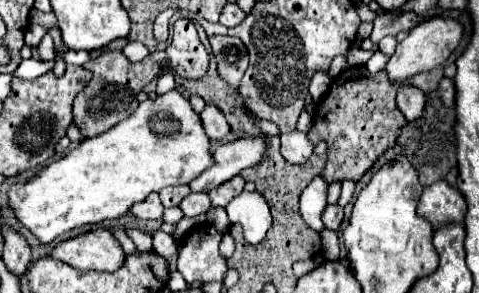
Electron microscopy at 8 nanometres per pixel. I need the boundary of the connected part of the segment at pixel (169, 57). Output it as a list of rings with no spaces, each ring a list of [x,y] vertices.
[[[180,18],[174,24],[172,44],[166,50],[152,52],[144,60],[134,62],[134,64],[122,52],[104,52],[96,60],[86,62],[84,68],[88,72],[92,72],[92,80],[74,98],[72,114],[74,114],[74,124],[78,126],[80,134],[84,138],[92,138],[92,136],[98,136],[98,134],[106,132],[108,128],[112,128],[120,120],[128,118],[138,106],[138,100],[136,100],[138,92],[144,88],[144,84],[148,84],[156,76],[160,76],[164,72],[172,72],[172,74],[178,74],[182,78],[200,78],[200,76],[204,76],[206,70],[208,70],[208,52],[204,50],[202,42],[198,40],[198,32],[196,32],[194,24],[190,20]]]

